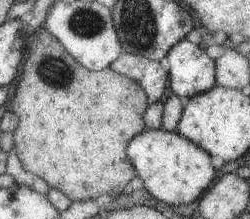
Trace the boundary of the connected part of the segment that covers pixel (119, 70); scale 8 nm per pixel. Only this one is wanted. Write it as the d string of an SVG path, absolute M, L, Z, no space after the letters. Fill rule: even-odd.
M121 53L109 66L113 72L135 81L145 93L148 105L162 97L167 80L167 73L159 66L158 61L150 61L131 53Z

